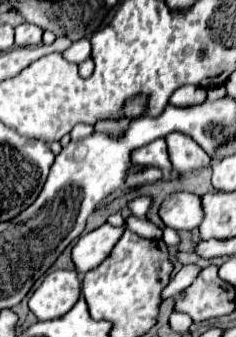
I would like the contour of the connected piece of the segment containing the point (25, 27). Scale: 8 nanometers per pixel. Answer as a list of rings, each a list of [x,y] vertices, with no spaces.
[[[20,24],[16,30],[16,46],[36,46],[42,44],[42,30],[34,24]]]

